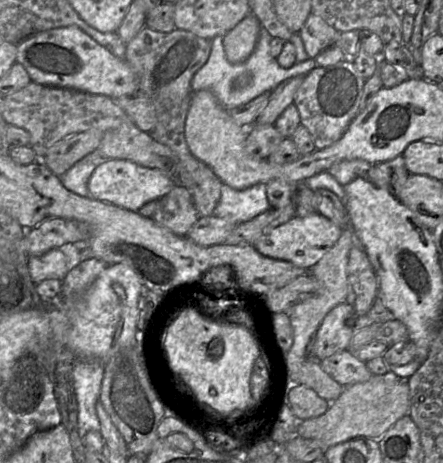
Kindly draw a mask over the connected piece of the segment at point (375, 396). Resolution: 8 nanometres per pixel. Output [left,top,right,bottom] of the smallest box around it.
[296,375,410,447]

